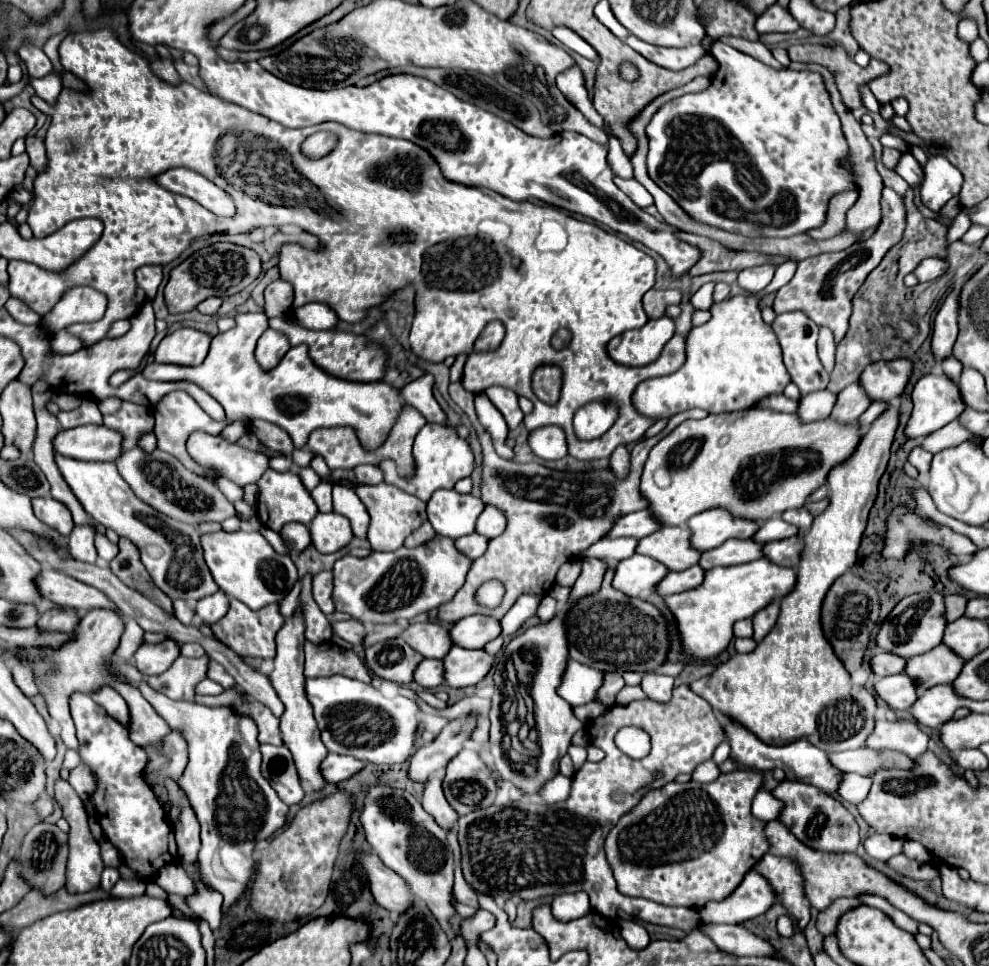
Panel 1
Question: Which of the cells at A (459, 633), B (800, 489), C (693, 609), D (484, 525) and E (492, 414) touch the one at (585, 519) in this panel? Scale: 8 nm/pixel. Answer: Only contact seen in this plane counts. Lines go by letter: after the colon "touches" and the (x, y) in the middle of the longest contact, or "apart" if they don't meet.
A: touches (461, 618)
B: touches (651, 449)
C: apart
D: touches (504, 517)
E: touches (488, 433)

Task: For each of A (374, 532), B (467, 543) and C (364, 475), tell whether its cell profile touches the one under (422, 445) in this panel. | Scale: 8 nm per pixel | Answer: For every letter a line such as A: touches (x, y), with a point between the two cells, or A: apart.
A: touches (405, 491)
B: apart
C: touches (380, 472)

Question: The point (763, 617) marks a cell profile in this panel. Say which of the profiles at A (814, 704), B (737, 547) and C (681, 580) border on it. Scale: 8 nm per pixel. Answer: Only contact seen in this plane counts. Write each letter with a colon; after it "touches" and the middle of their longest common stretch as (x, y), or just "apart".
A: touches (775, 621)
B: apart
C: apart

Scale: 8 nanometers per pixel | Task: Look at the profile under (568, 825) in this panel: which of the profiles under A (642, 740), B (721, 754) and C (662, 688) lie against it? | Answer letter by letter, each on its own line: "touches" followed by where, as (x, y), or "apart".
A: touches (627, 754)
B: touches (717, 746)
C: touches (662, 702)

